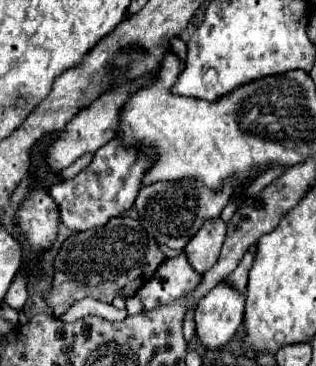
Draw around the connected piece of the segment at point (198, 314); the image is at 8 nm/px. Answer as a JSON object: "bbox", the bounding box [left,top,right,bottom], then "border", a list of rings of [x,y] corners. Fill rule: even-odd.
{"bbox":[195,283,245,349],"border":[[[219,283],[215,289],[211,289],[209,295],[203,297],[195,307],[195,325],[201,345],[205,349],[225,347],[233,339],[239,325],[243,323],[243,311],[245,311],[245,293],[235,291],[235,287],[231,287],[229,283]]]}

